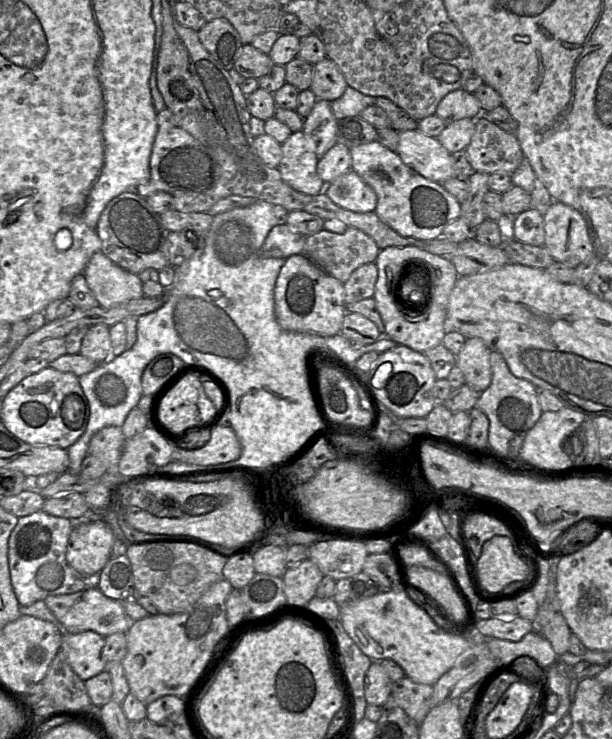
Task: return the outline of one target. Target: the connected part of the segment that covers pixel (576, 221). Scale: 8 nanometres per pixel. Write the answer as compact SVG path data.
M553 201L543 217L544 246L554 261L574 269L595 256L587 221L576 209Z

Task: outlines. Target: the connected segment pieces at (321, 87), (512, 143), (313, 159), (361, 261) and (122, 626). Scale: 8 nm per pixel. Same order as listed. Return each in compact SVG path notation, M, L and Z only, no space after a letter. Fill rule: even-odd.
M326 57L313 65L309 89L317 99L332 102L344 94L347 86L344 75L330 58Z
M482 115L475 119L475 132L465 151L473 170L487 174L506 173L511 176L524 159L517 136L504 131Z
M293 132L281 147L283 157L278 166L281 178L293 189L307 195L324 191L327 184L317 173L319 157L304 132Z
M347 227L345 232L341 234L322 229L307 236L304 254L327 274L341 283L345 283L358 267L375 262L379 250L380 248L367 234L357 228Z
M88 585L84 590L73 594L48 596L43 601L64 632L89 630L106 637L116 632L126 633L133 622L126 615L121 602L106 597L96 585Z

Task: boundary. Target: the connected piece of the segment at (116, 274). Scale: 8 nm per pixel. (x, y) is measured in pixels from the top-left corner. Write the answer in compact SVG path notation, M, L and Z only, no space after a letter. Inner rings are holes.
M101 251L92 254L82 274L104 308L143 297L143 282L138 275L119 267Z

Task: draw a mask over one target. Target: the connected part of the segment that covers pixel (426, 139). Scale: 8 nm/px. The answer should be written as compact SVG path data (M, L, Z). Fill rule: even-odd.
M418 129L399 132L396 152L404 164L431 181L442 184L457 177L451 153L437 138Z

